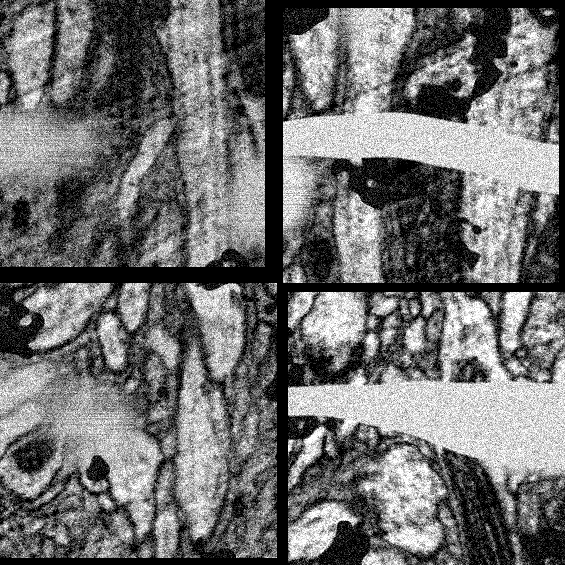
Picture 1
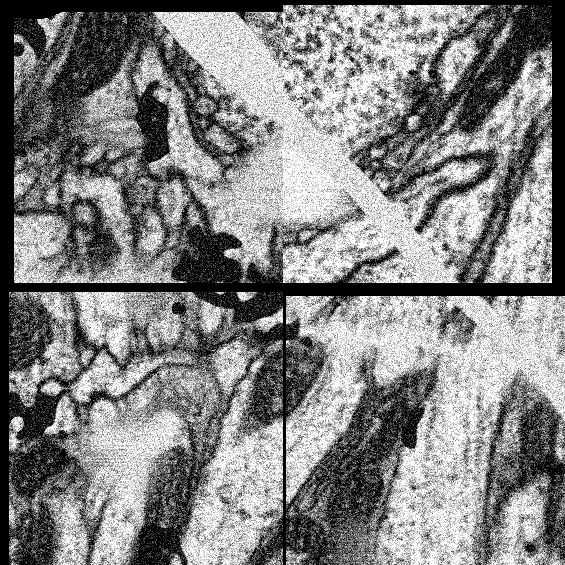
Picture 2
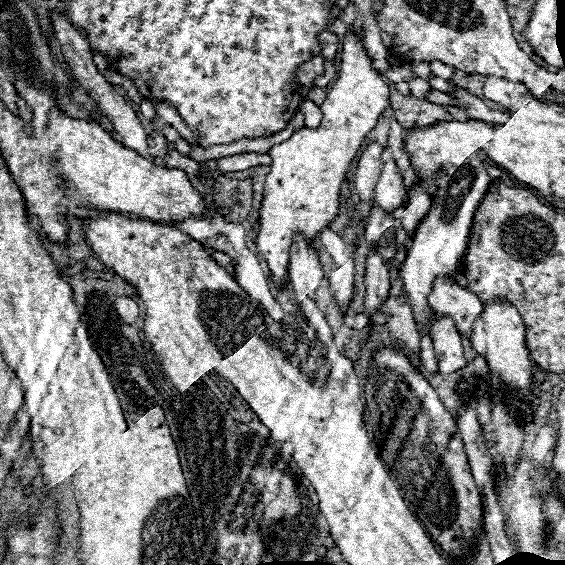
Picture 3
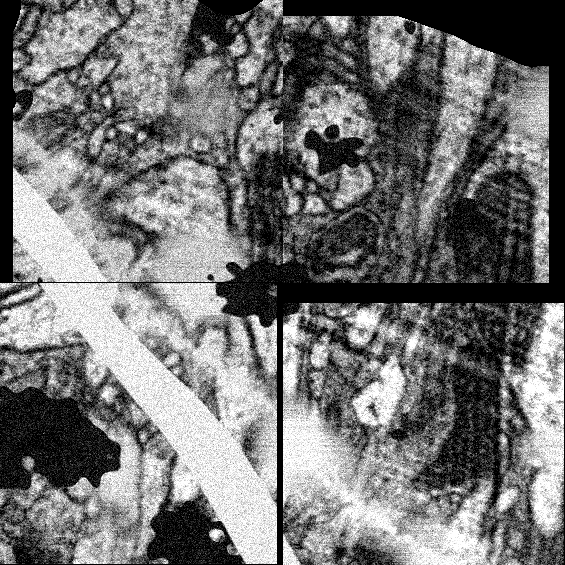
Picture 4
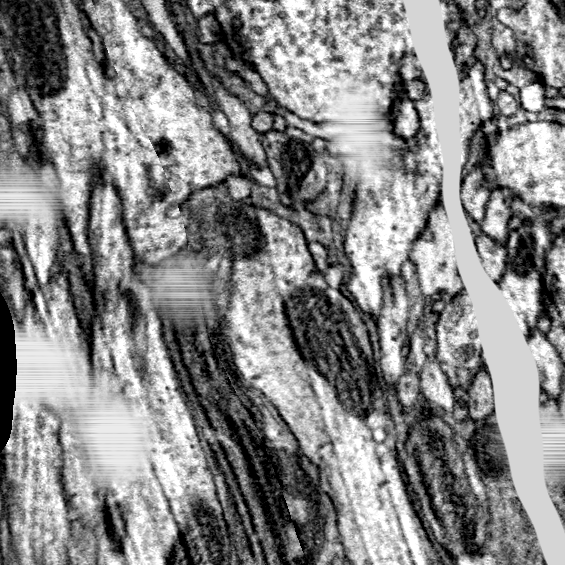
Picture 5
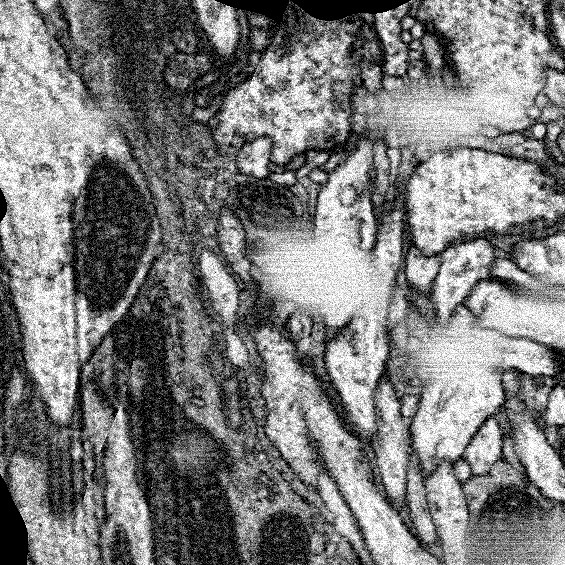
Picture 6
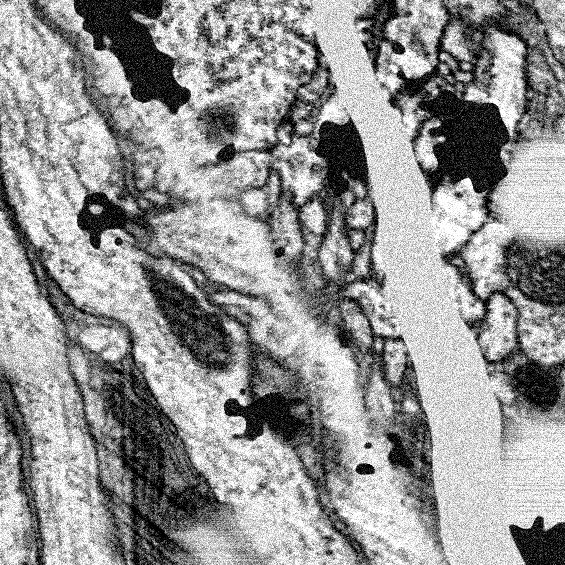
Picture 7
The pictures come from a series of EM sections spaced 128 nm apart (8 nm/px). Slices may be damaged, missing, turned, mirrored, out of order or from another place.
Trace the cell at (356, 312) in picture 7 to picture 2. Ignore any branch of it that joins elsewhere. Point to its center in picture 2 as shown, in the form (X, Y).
(140, 400)

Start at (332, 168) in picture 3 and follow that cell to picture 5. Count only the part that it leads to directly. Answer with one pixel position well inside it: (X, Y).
(400, 178)

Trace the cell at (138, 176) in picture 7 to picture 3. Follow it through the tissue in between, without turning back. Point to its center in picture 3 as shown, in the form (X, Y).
(158, 147)

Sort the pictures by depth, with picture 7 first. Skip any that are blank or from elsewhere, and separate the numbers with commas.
7, 2, 3, 5, 6, 4, 1

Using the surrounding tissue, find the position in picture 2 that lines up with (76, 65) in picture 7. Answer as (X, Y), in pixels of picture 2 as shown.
(470, 75)

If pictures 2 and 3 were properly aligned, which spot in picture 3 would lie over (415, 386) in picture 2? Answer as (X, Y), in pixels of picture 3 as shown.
(95, 336)

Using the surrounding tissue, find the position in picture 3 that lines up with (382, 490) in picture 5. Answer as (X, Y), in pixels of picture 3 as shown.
(365, 465)

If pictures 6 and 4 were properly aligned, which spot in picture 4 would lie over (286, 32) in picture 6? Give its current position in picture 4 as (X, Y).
(336, 61)

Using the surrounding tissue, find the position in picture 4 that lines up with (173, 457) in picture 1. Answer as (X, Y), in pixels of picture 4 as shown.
(158, 488)

